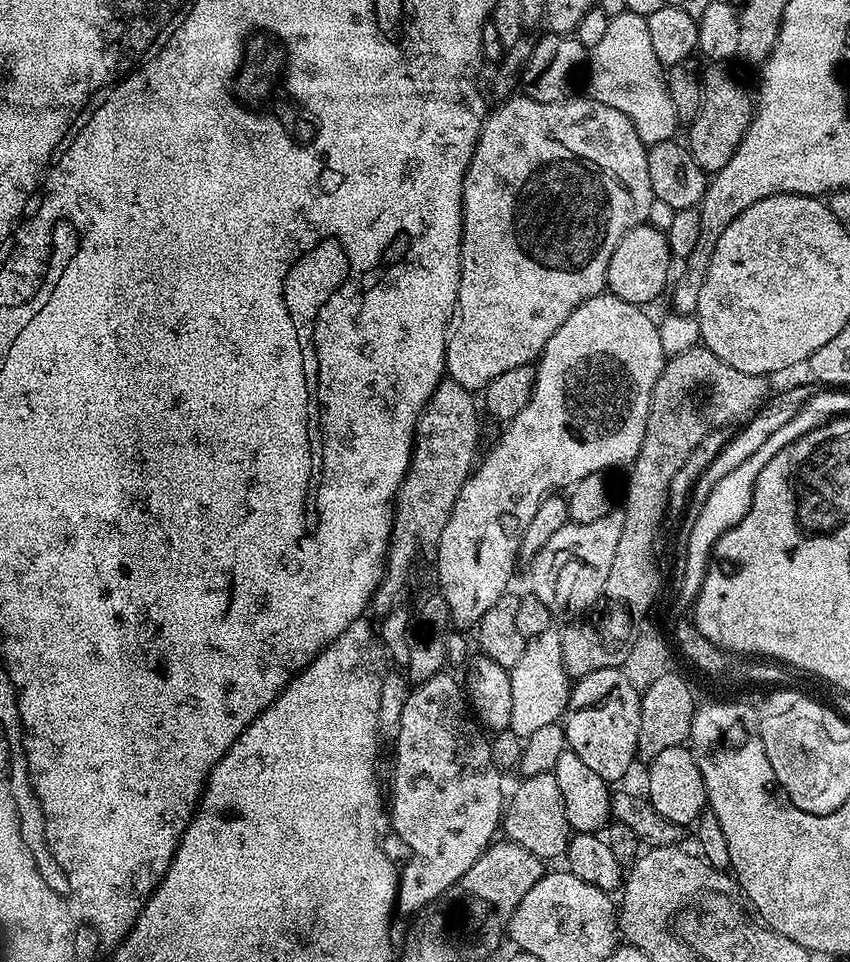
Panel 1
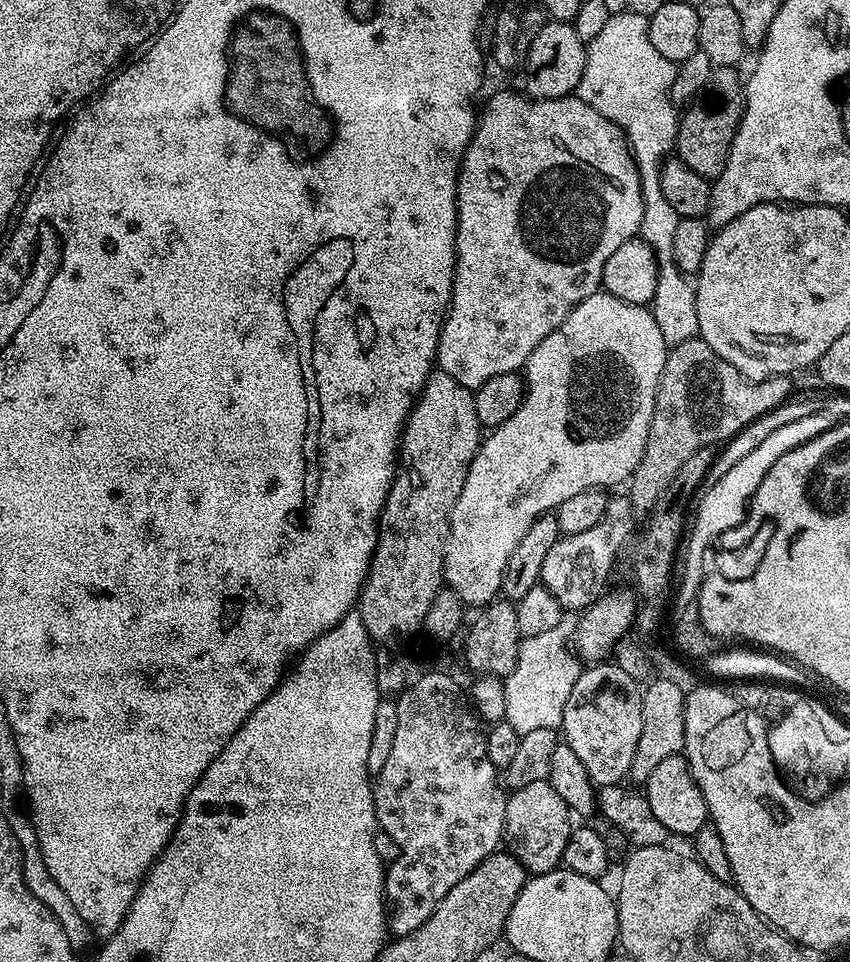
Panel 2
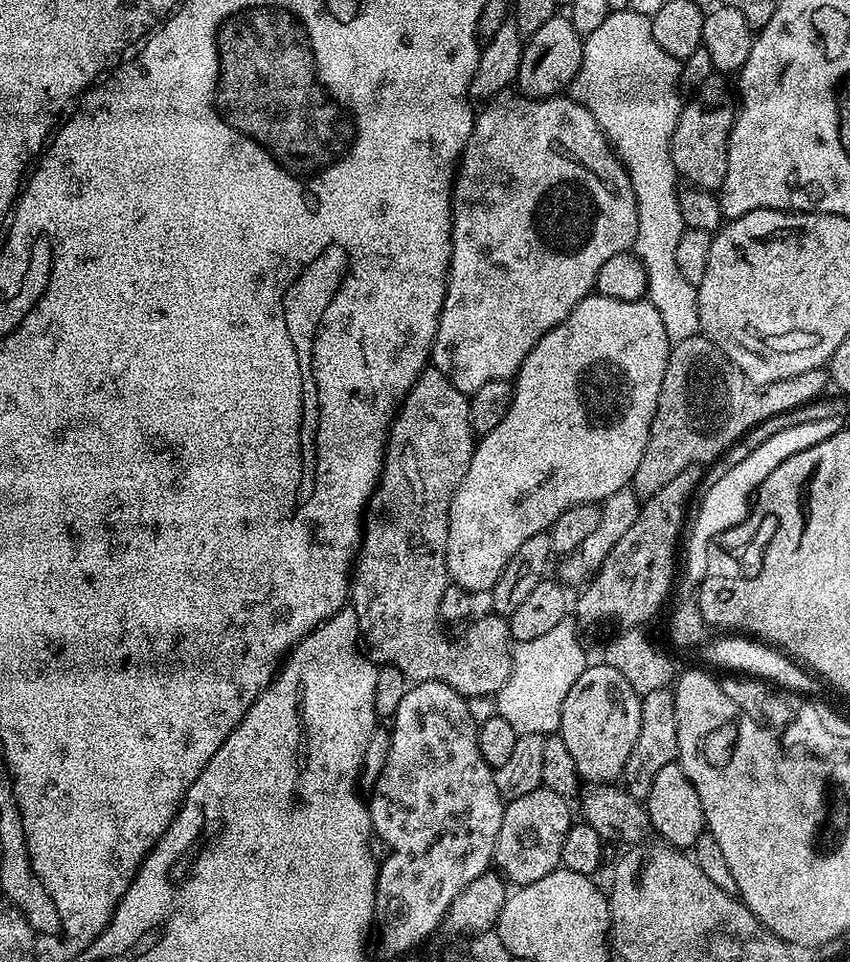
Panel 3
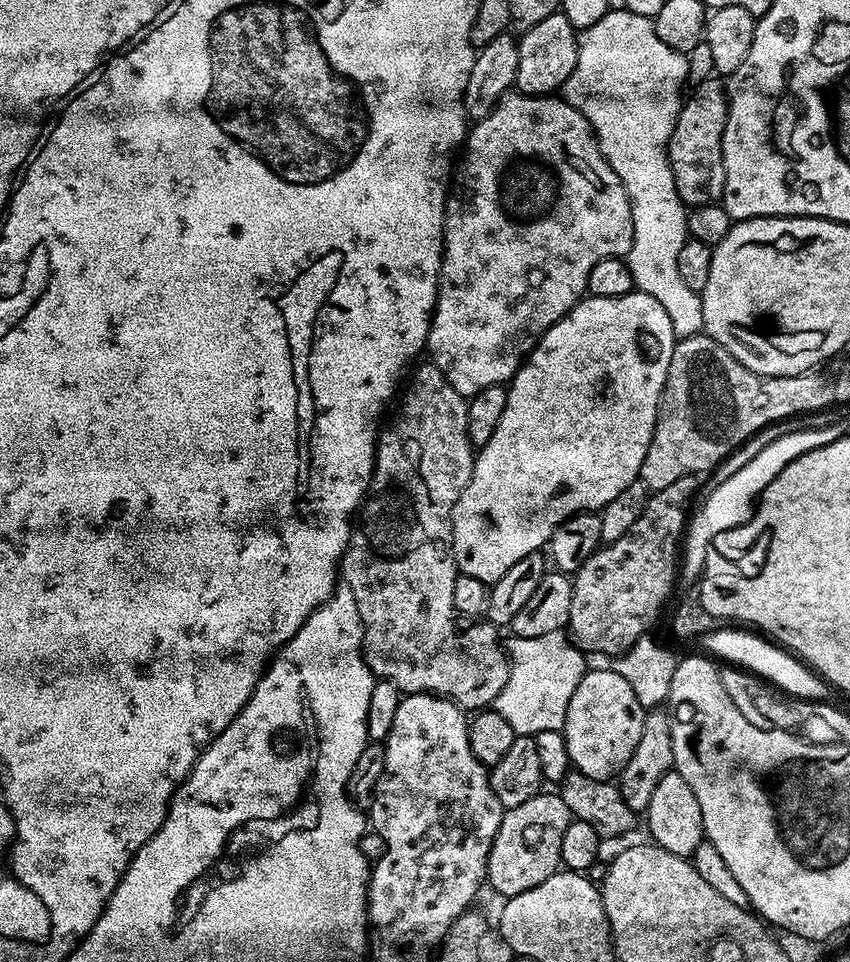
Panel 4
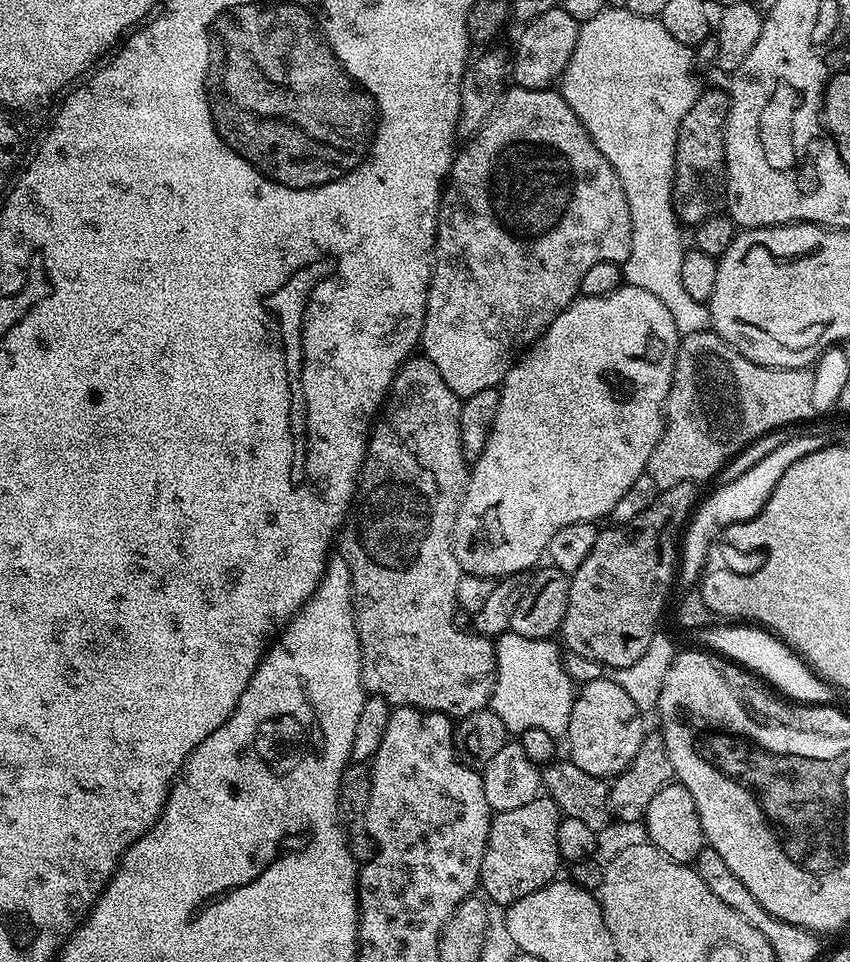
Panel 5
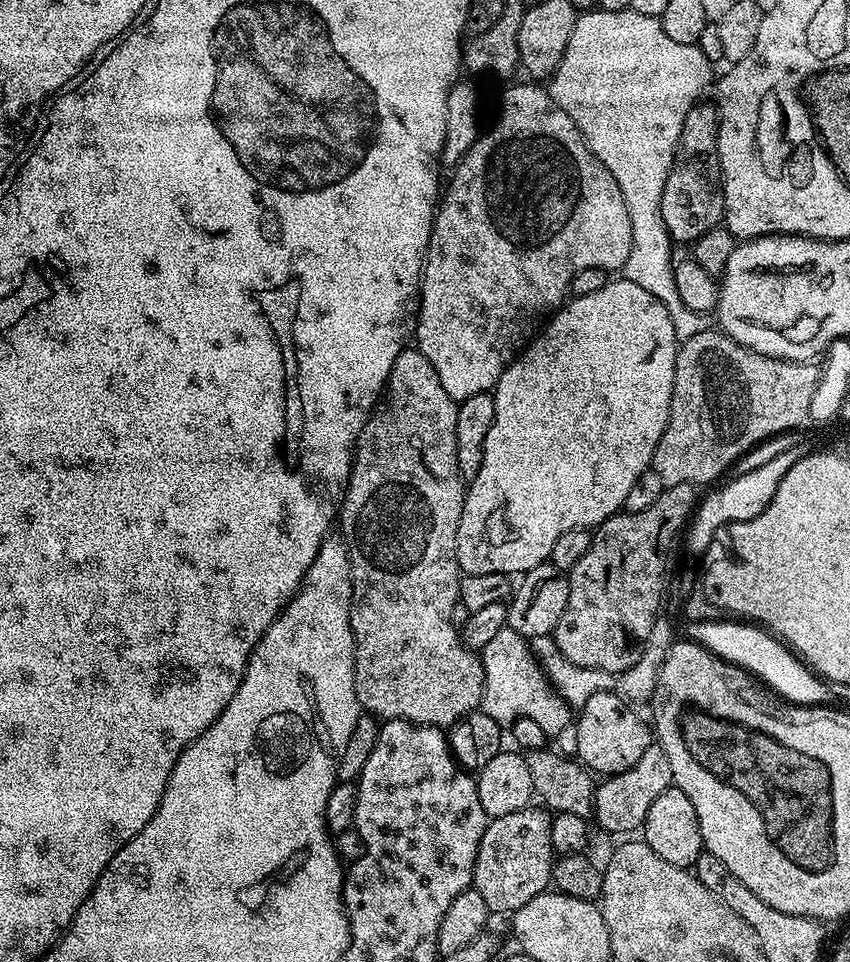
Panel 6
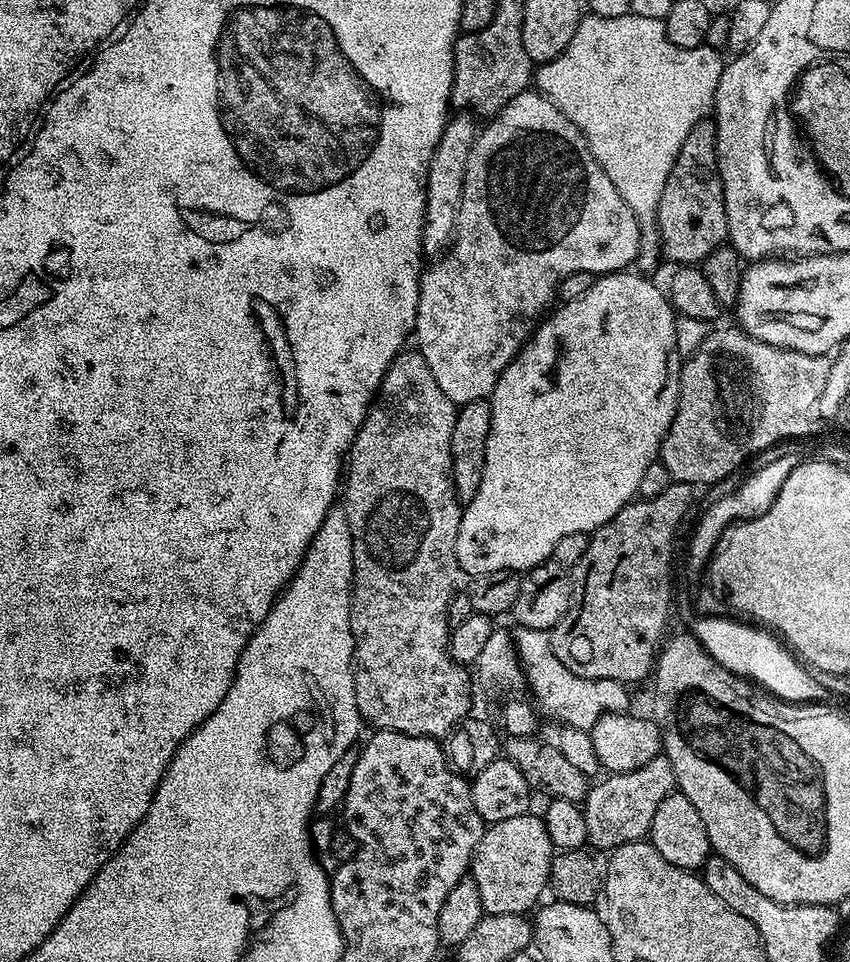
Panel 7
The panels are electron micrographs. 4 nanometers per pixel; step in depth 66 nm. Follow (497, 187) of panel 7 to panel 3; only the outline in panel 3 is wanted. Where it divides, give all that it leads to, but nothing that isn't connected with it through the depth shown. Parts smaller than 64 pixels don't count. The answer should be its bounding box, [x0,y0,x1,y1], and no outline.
[430,90,638,394]

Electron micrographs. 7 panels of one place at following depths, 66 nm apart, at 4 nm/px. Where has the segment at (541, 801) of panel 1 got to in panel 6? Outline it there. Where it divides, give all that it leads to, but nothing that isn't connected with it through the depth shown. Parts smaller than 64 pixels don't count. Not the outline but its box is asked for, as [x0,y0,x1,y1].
[472,806,554,913]

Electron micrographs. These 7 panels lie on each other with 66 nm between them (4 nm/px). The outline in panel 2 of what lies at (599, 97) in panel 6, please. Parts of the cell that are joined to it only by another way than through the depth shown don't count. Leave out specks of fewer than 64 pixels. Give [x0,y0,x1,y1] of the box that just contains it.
[575,11,700,346]

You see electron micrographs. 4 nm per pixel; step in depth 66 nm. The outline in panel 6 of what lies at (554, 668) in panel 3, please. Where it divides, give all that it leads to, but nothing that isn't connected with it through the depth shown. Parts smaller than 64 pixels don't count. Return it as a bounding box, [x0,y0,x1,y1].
[480,628,574,738]

